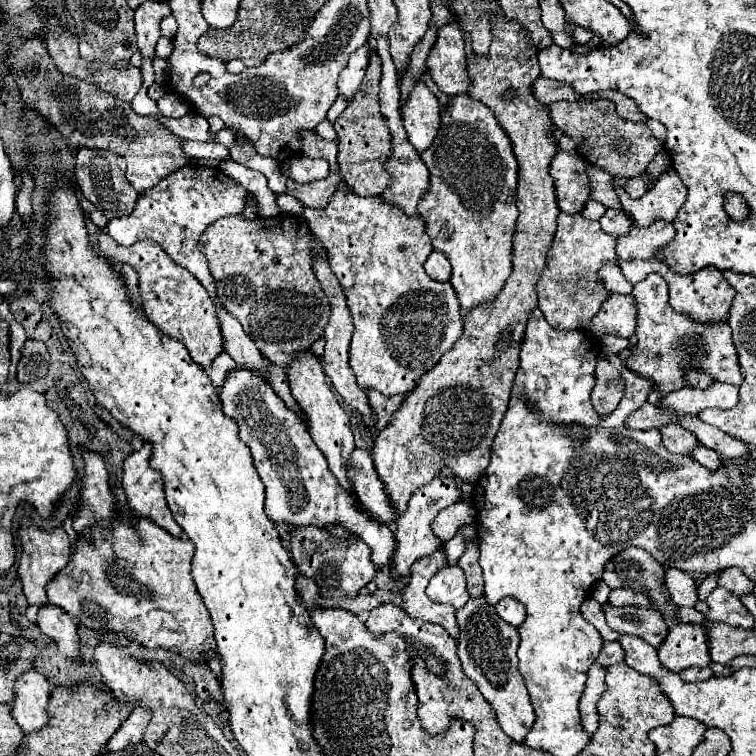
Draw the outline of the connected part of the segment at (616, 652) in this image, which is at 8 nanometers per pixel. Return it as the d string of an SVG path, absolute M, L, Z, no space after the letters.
M603 642L603 650L601 650L597 662L607 668L609 664L623 662L623 658L625 658L625 652L623 652L623 648L621 648L619 642Z

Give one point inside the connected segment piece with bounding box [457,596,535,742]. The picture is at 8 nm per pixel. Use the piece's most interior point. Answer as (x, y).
(486, 646)

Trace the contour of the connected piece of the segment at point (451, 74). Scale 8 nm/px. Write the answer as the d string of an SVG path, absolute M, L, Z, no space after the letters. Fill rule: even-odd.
M455 22L439 28L437 42L427 58L427 68L441 92L449 96L467 92L469 76L467 76L465 40L463 32Z

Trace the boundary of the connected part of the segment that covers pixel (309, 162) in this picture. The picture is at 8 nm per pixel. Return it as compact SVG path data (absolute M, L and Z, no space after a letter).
M297 154L297 158L289 158L287 162L283 162L283 170L291 180L301 182L301 184L309 184L319 178L325 178L329 174L329 164L323 158L313 160L303 154Z

